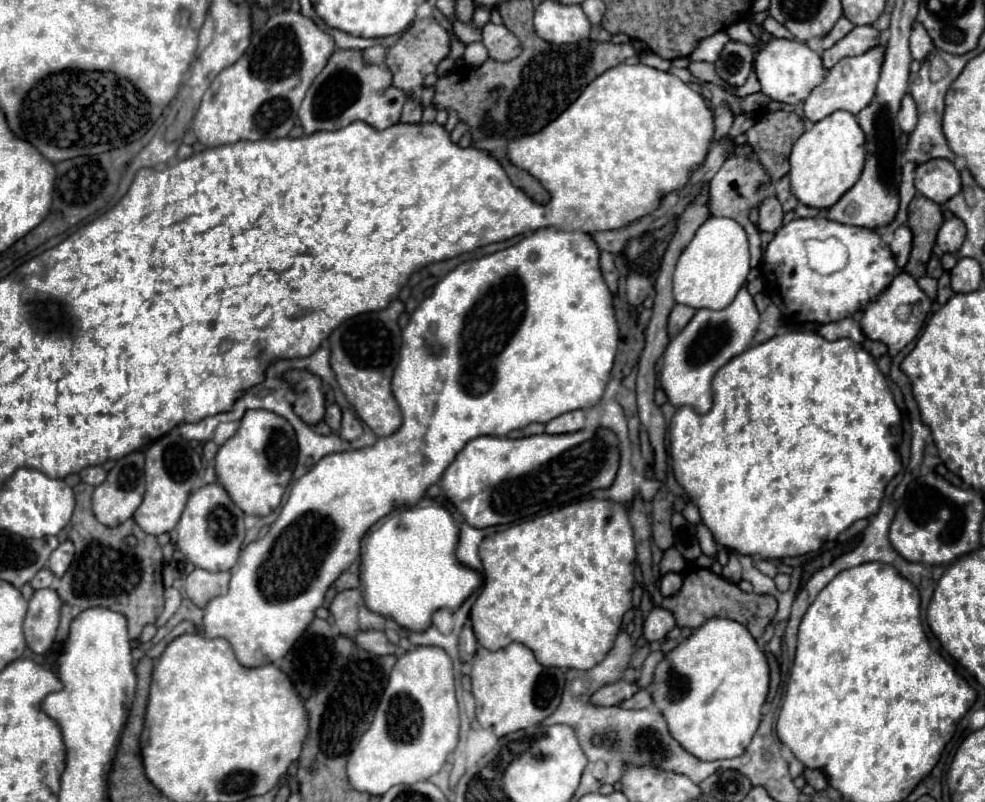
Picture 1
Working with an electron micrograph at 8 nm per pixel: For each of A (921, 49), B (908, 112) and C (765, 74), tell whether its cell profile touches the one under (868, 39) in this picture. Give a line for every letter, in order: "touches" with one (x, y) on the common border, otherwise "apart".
A: apart
B: apart
C: touches (822, 62)

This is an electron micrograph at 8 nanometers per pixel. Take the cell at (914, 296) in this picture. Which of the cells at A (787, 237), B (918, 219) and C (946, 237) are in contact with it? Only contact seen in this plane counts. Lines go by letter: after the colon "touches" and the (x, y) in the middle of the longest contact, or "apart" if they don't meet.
A: touches (877, 294)
B: touches (909, 274)
C: apart

